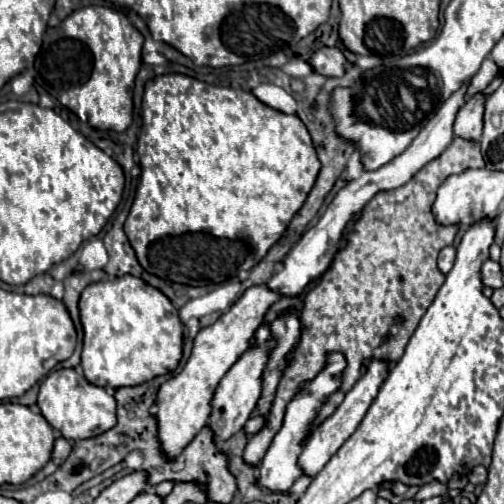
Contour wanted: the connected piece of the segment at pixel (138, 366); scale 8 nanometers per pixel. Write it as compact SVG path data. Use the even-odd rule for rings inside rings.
M124 275L114 281L98 281L88 285L80 295L80 321L84 327L84 341L82 341L82 369L84 377L98 385L98 387L136 387L142 385L158 375L170 373L176 369L182 357L182 323L178 319L176 307L170 299L160 293L156 287L148 285L146 281Z

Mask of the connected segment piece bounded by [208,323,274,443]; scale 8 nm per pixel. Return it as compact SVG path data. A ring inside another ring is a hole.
M262 323L254 333L254 345L250 345L240 359L230 367L230 371L222 377L222 383L218 385L218 391L212 399L212 413L208 425L214 429L216 443L232 437L236 431L240 431L254 413L254 407L258 405L258 395L262 395L262 375L266 371L266 363L270 361L270 351L274 351L274 335L270 331L270 323Z

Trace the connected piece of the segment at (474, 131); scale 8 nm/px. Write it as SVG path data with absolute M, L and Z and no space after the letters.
M478 93L474 99L468 99L464 107L460 107L454 123L454 133L464 139L480 139L482 137L482 107L486 103L486 95Z

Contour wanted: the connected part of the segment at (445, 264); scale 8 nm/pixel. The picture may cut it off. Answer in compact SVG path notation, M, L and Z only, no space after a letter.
M450 245L450 247L444 247L442 251L440 251L440 257L438 257L438 269L442 271L442 273L446 273L446 271L450 271L450 267L454 265L454 259L456 259L456 249Z

